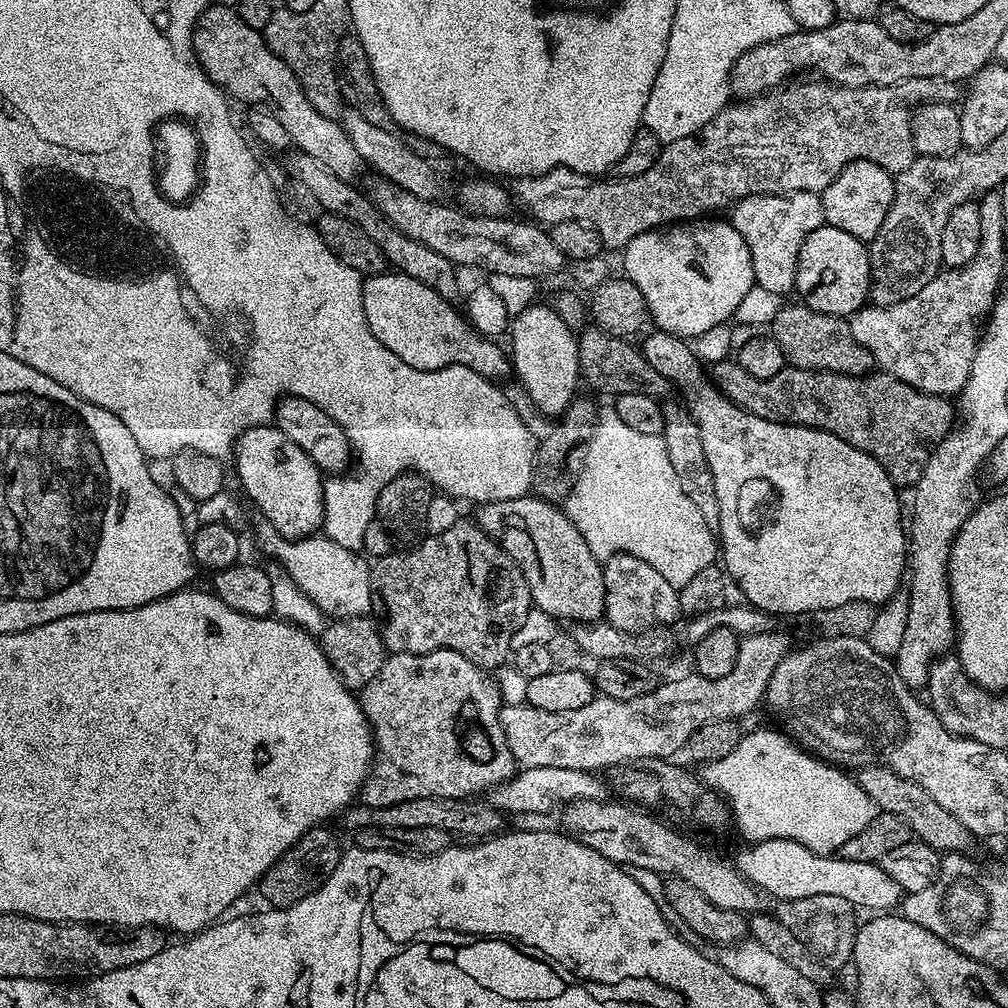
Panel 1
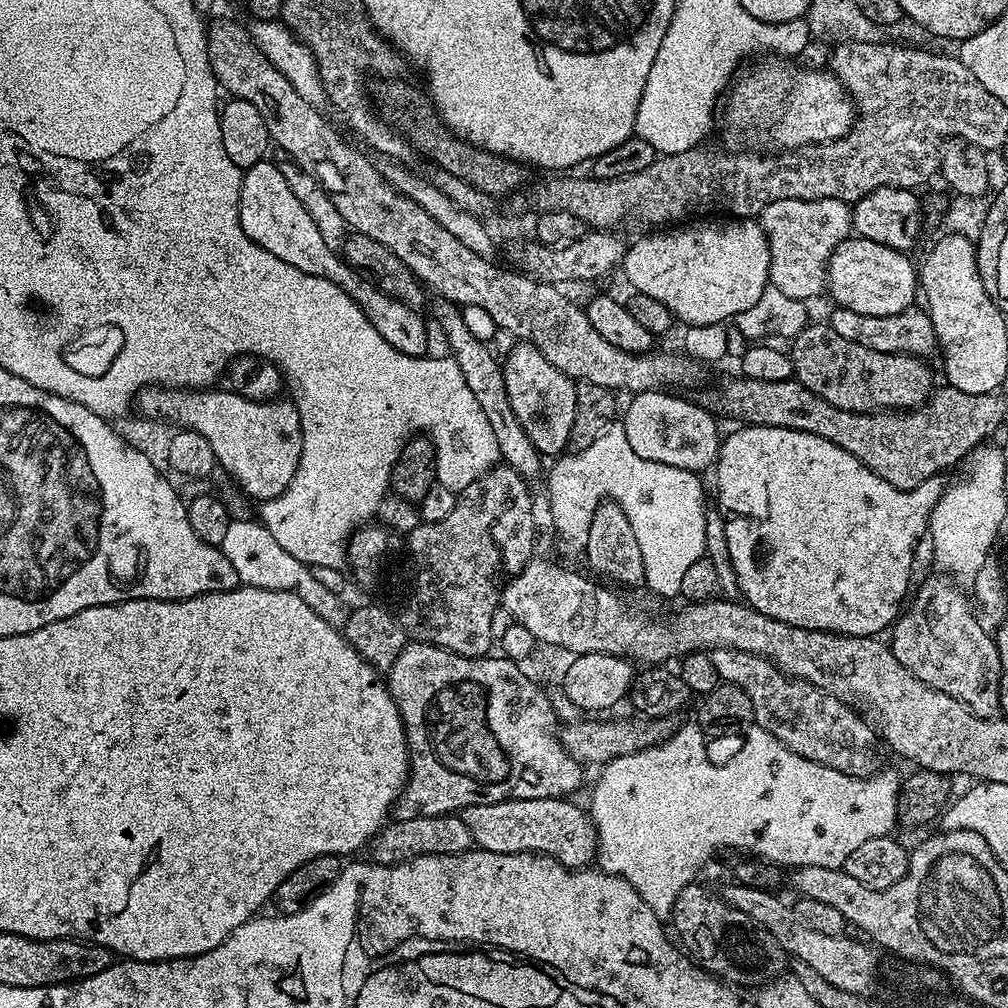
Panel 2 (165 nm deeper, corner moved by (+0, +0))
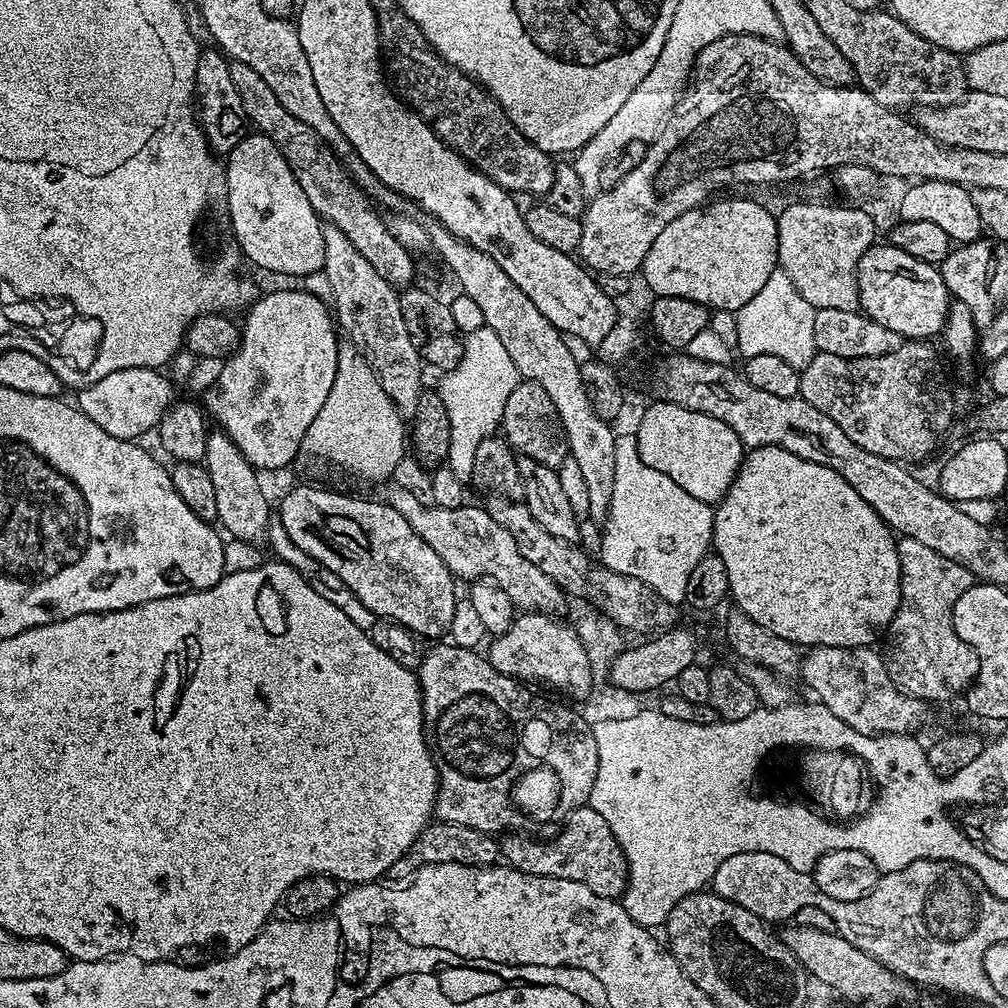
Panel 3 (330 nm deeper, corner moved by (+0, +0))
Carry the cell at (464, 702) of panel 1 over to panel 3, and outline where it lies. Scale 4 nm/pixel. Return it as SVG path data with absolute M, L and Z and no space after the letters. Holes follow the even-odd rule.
M436 642L432 649L425 651L420 657L418 679L420 681L420 697L422 698L422 710L424 711L424 739L428 747L432 749L432 760L436 764L436 777L438 778L438 790L436 791L435 819L442 824L457 824L458 826L471 826L473 830L482 830L493 834L504 834L509 831L512 824L512 810L514 811L512 795L513 785L519 779L521 773L527 772L537 766L549 768L559 775L560 794L558 808L564 814L573 812L575 808L582 808L588 804L590 794L594 790L594 778L598 778L598 742L594 742L592 725L581 713L567 708L564 704L555 704L552 700L543 700L539 691L533 690L527 683L514 679L513 676L502 674L494 670L494 666L483 655L471 652L468 648L459 648L456 644L444 644Z

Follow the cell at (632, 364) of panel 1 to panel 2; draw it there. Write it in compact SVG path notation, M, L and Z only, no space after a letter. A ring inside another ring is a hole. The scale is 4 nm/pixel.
M736 374L733 380L724 380L717 388L712 388L709 392L704 392L698 397L700 407L711 409L713 413L719 414L721 417L729 416L732 420L740 420L745 425L765 424L766 426L778 426L779 428L793 428L794 430L802 430L810 434L818 434L818 438L826 438L830 442L834 442L838 446L842 446L842 450L846 450L850 454L854 454L854 458L858 458L867 468L874 470L874 474L878 474L882 478L886 478L886 482L890 482L890 486L894 486L898 490L905 492L906 490L914 490L918 486L922 486L922 482L926 482L931 476L939 476L947 473L947 468L952 468L960 459L963 461L965 457L976 451L985 443L984 440L1000 423L1004 420L1004 404L999 400L1001 397L993 393L982 394L966 394L961 390L954 389L949 386L937 387L932 395L928 397L924 403L918 405L917 408L909 408L907 410L885 410L882 412L851 412L850 410L838 410L838 406L830 406L830 402L826 402L826 398L818 398L818 394L814 394L814 390L806 390L806 386L802 386L799 380L793 378L791 380L783 380L782 382L758 382L758 378L746 378L743 374Z

